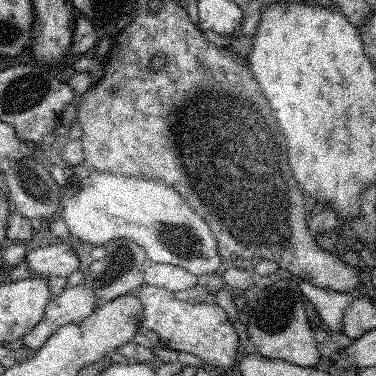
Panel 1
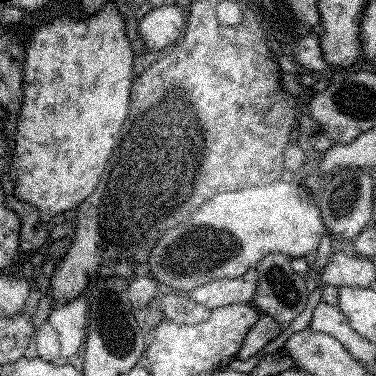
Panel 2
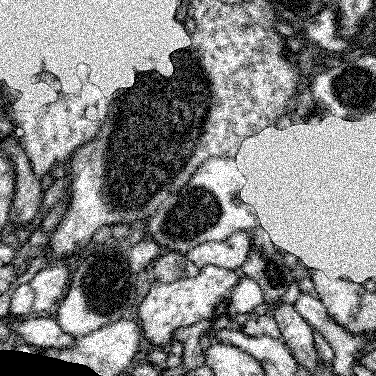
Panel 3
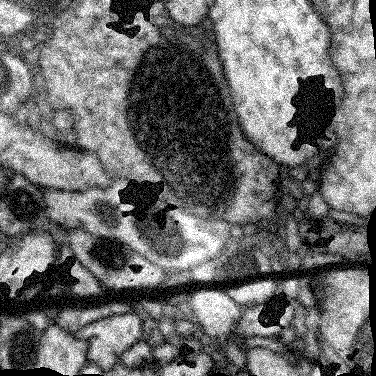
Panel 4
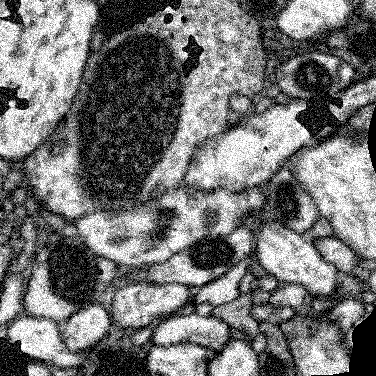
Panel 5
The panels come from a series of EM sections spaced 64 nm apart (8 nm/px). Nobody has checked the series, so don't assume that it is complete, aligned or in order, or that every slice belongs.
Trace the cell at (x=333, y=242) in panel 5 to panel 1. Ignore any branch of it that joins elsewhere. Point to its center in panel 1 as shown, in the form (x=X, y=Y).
(x=60, y=260)

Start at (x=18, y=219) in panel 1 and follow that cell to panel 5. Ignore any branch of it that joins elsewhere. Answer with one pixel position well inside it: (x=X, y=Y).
(x=322, y=229)

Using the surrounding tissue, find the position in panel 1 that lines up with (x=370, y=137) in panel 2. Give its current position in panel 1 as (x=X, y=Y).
(x=6, y=131)

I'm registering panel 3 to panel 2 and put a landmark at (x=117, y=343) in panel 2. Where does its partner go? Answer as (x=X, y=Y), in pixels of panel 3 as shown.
(x=103, y=302)

